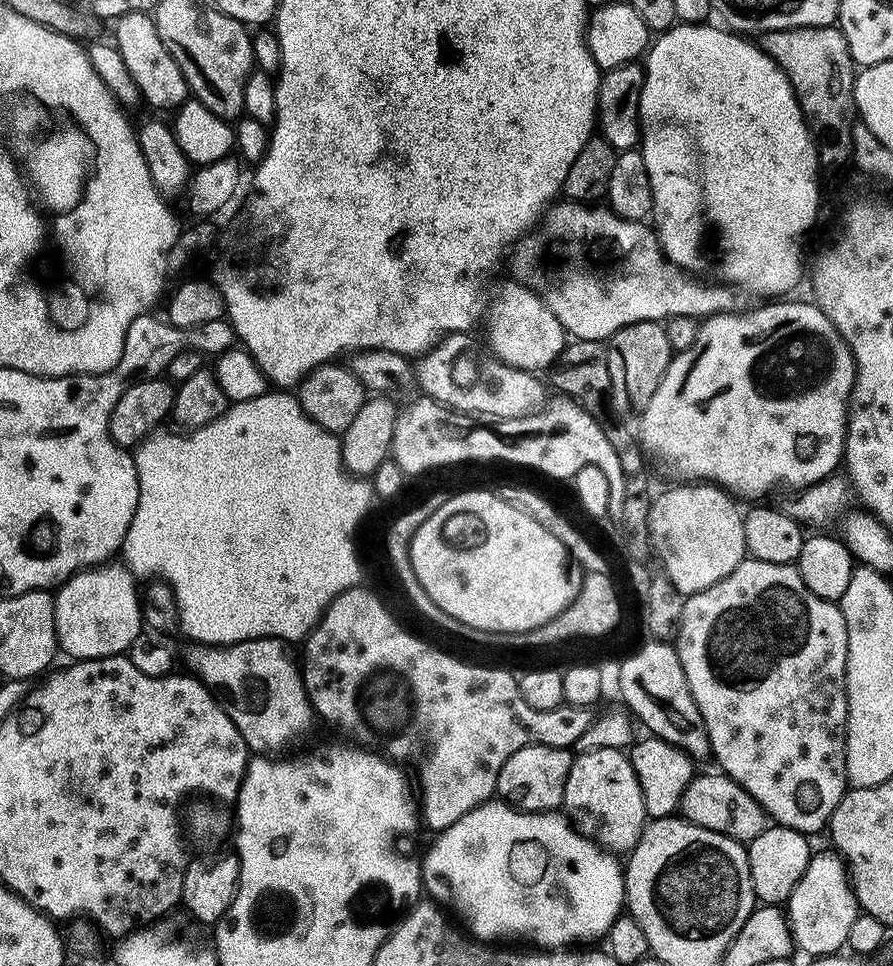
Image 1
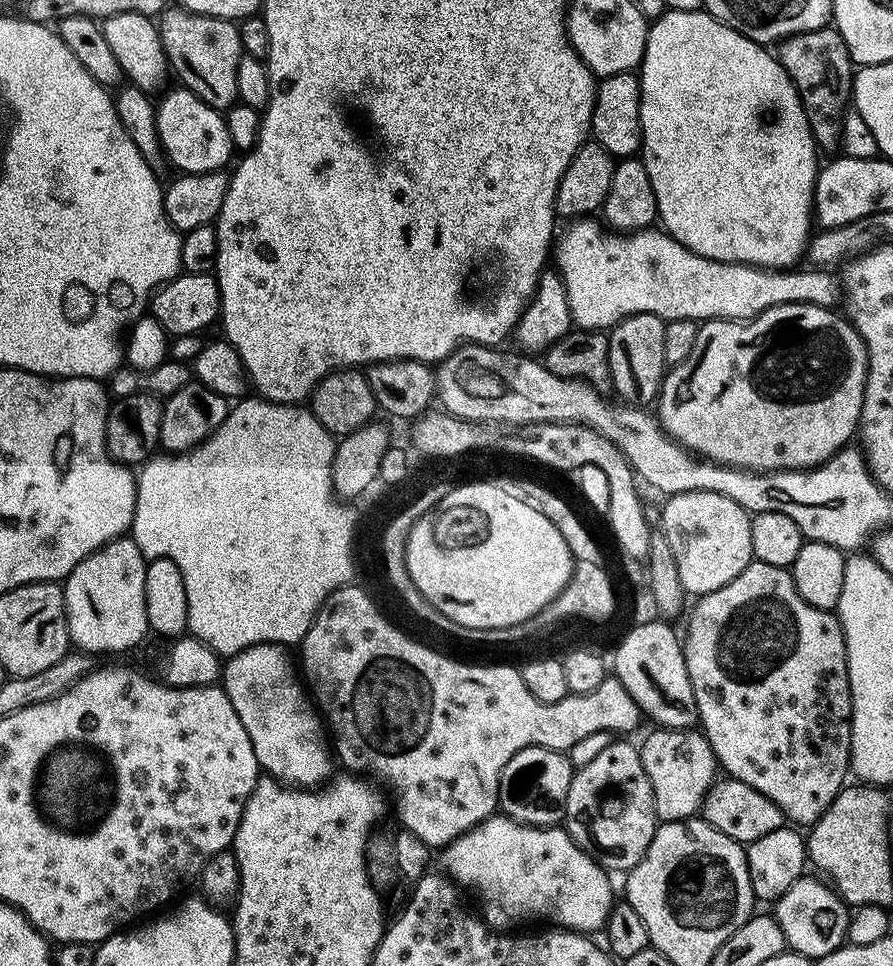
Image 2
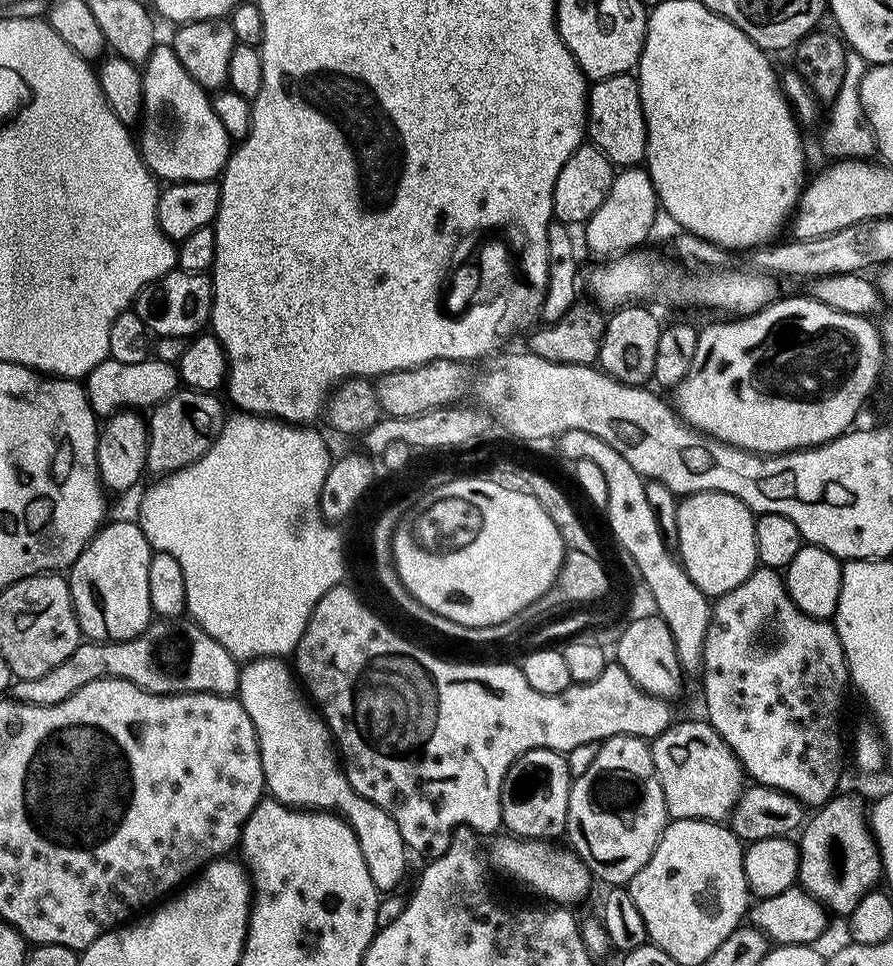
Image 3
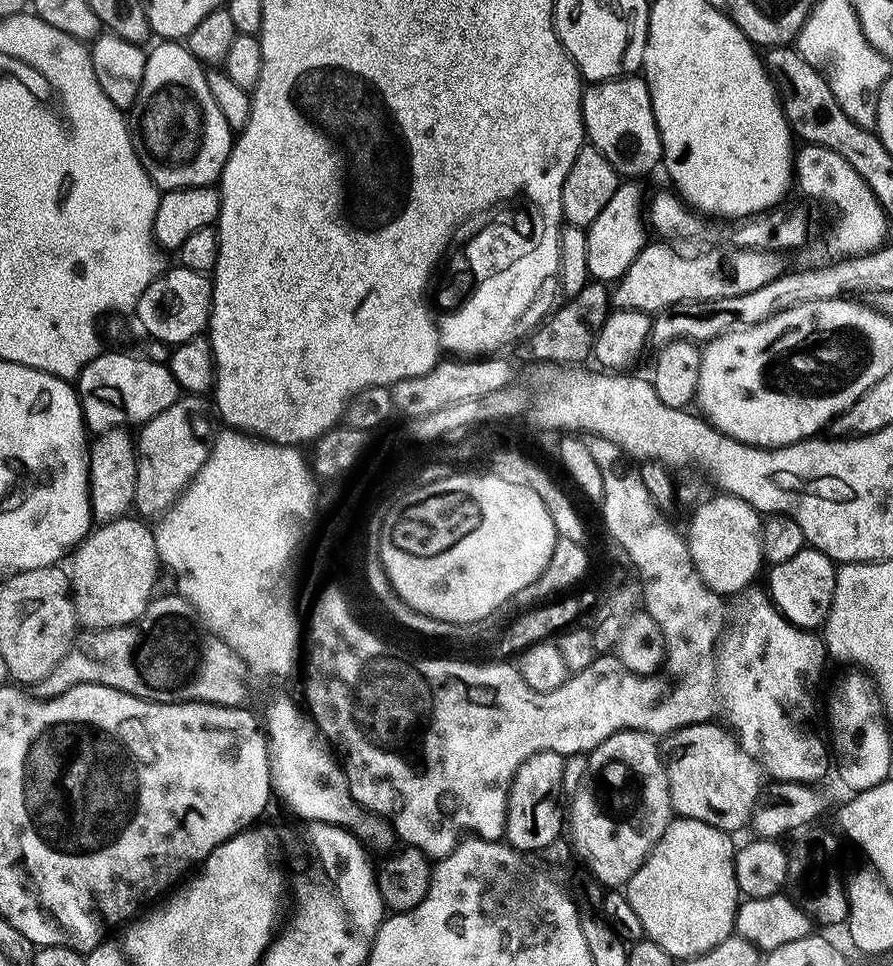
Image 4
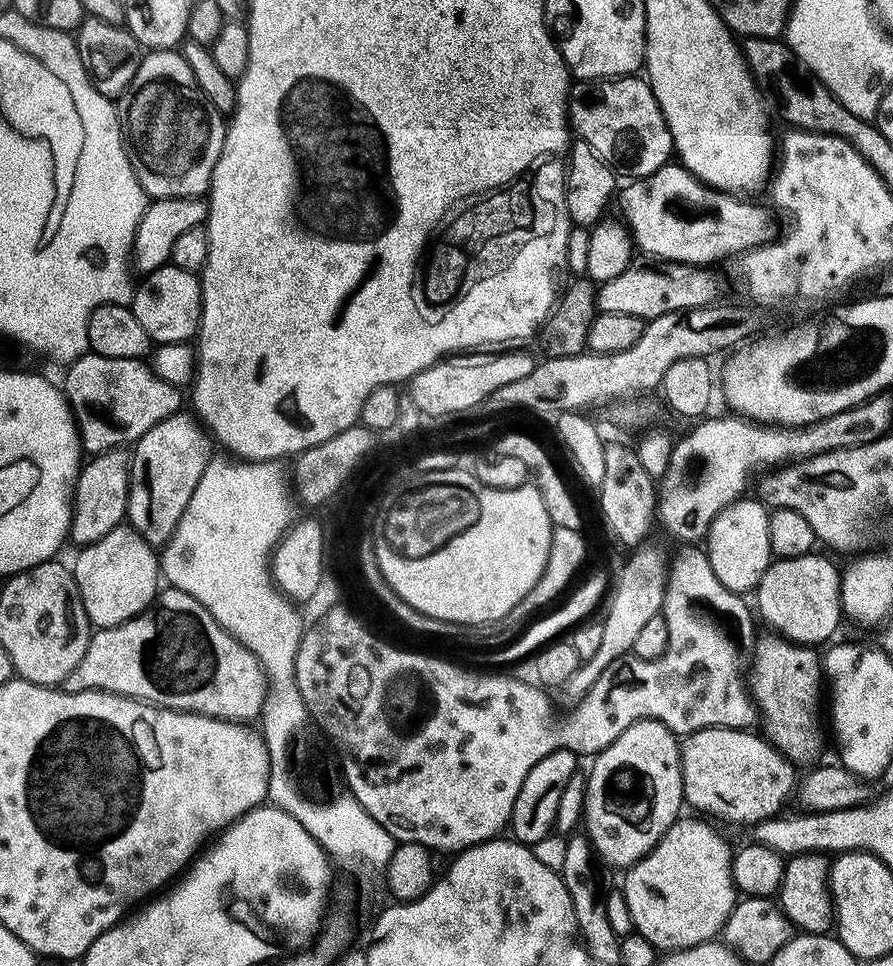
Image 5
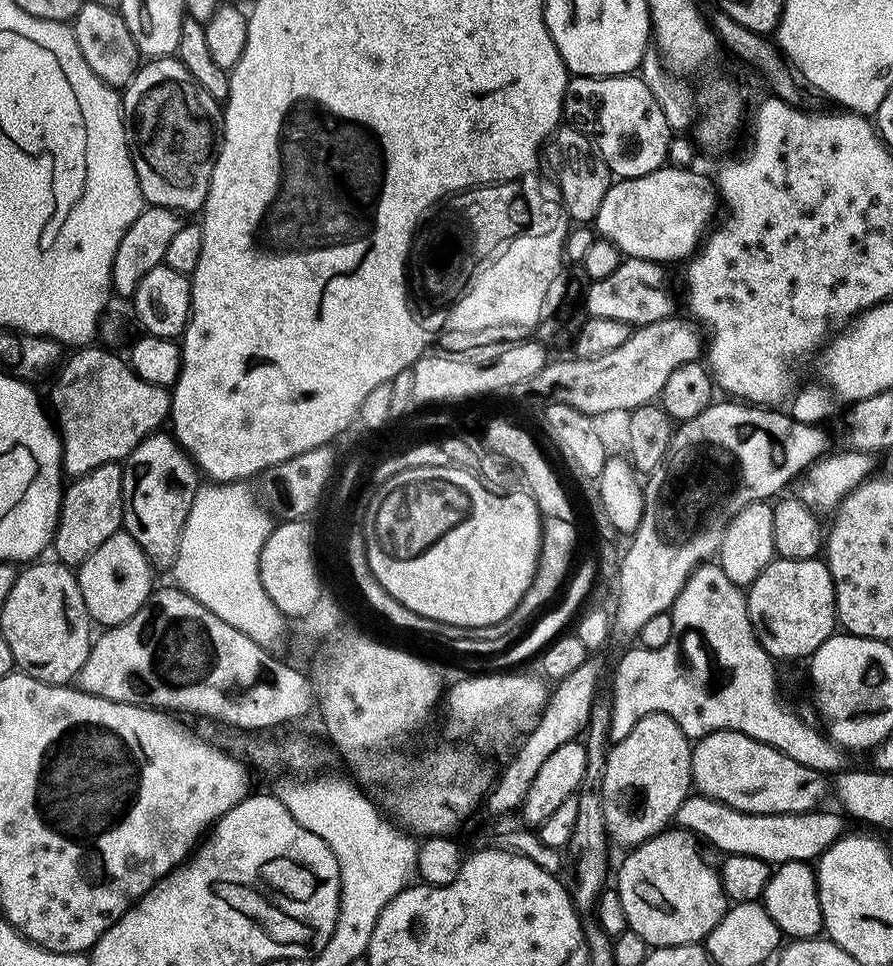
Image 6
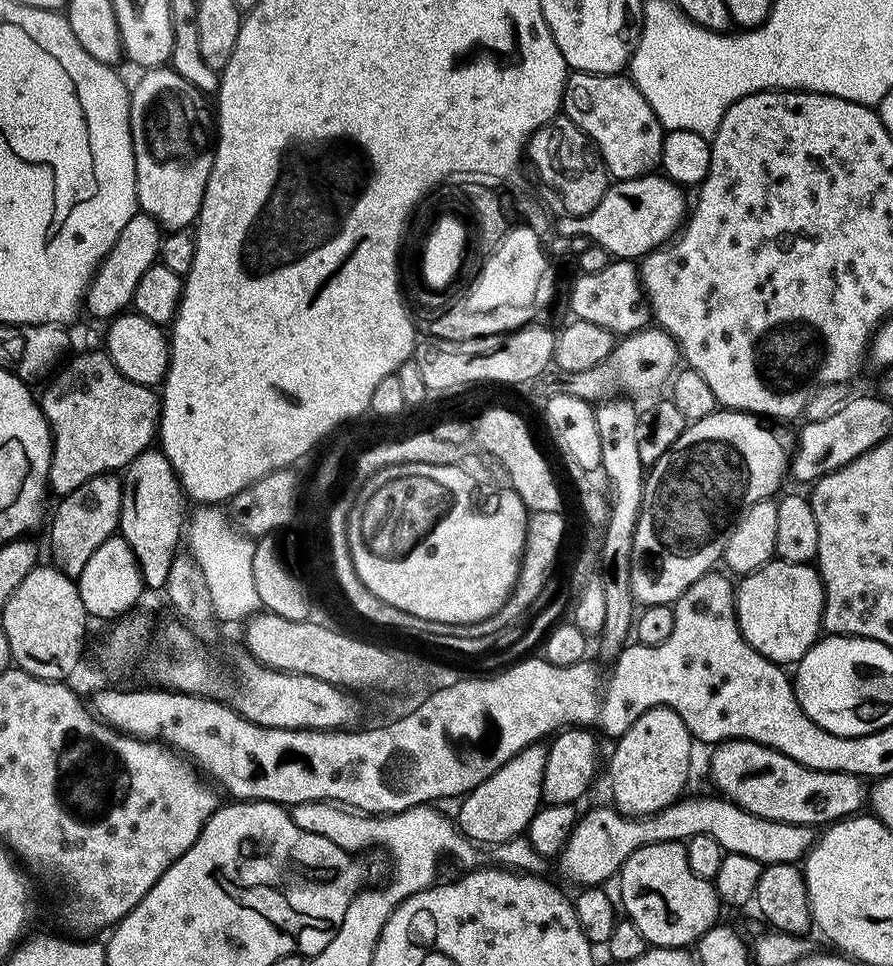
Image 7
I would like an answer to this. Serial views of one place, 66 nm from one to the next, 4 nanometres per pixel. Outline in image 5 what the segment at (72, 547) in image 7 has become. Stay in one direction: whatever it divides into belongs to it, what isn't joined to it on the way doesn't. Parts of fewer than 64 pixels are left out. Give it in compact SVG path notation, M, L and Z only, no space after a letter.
M114 448L110 452L93 455L81 467L76 480L73 496L72 522L69 539L78 546L93 544L98 538L105 537L110 530L119 527L127 517L129 500L129 470L131 455L124 448Z

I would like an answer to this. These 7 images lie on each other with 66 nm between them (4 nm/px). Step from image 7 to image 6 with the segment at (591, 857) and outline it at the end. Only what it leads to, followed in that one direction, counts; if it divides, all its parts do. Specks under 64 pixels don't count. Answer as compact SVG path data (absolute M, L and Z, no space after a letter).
M689 794L677 810L674 824L677 829L691 832L701 841L709 840L720 854L762 858L769 866L775 866L795 860L819 861L820 855L834 841L845 835L845 817L839 811L823 811L802 814L746 814L714 798Z

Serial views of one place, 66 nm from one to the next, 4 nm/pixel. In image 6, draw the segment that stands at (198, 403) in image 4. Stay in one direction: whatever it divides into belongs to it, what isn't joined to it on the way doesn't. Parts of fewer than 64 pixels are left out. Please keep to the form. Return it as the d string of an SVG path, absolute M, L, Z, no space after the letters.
M160 435L147 436L123 465L122 528L130 534L130 538L134 538L134 542L138 542L153 565L172 566L179 552L184 523L192 509L192 499L198 491L198 472L193 461L171 435Z

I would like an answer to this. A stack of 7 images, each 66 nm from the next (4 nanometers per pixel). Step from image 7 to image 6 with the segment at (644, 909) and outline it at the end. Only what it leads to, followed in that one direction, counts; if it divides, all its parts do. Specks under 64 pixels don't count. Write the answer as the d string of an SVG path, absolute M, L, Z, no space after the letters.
M665 830L627 853L614 888L622 898L628 928L649 946L701 943L728 911L730 901L724 894L720 873L704 861L699 846L691 832Z

